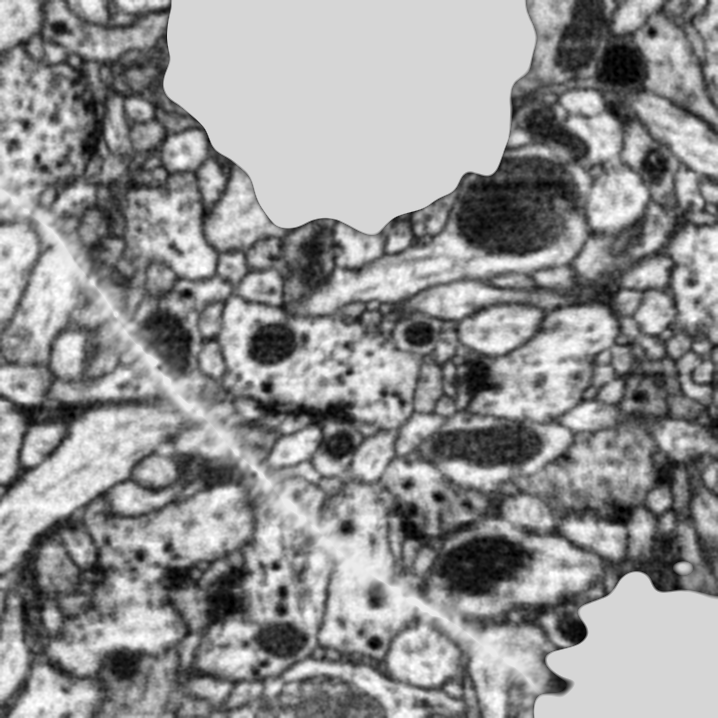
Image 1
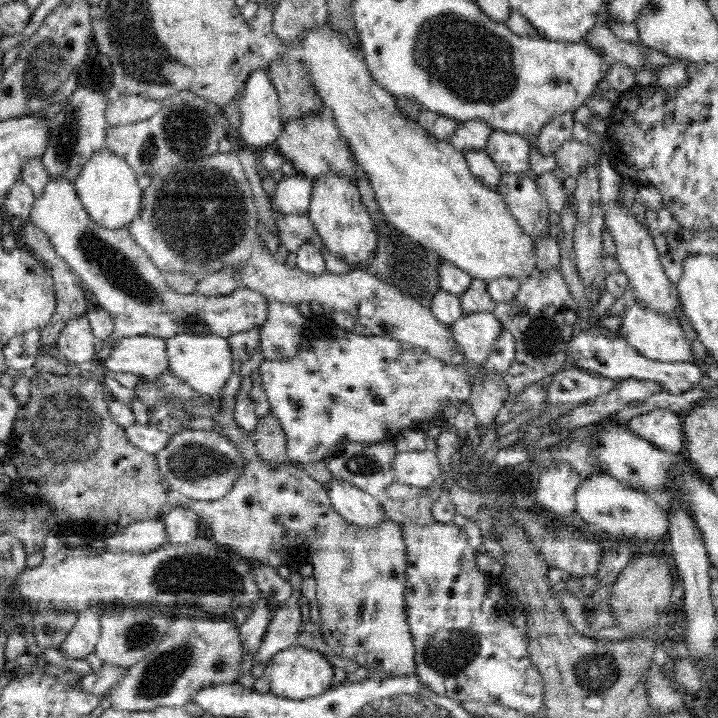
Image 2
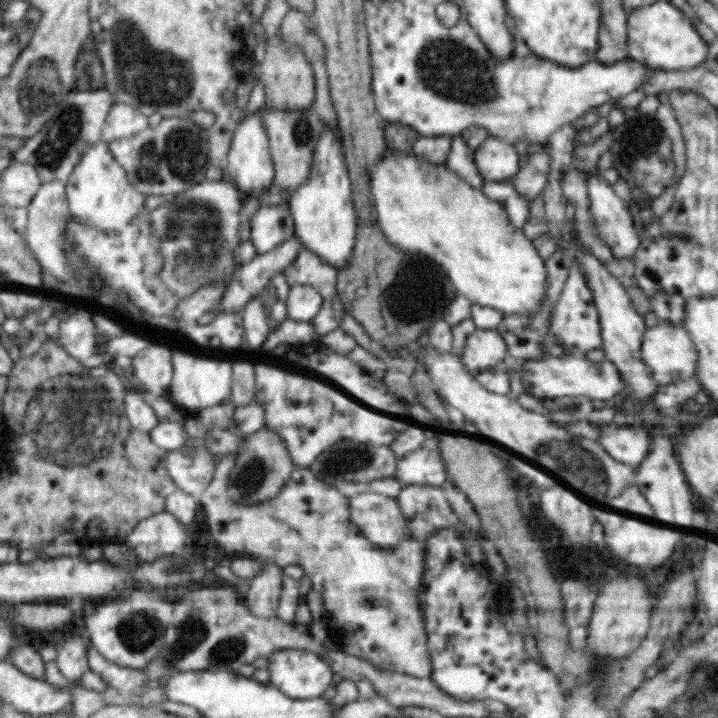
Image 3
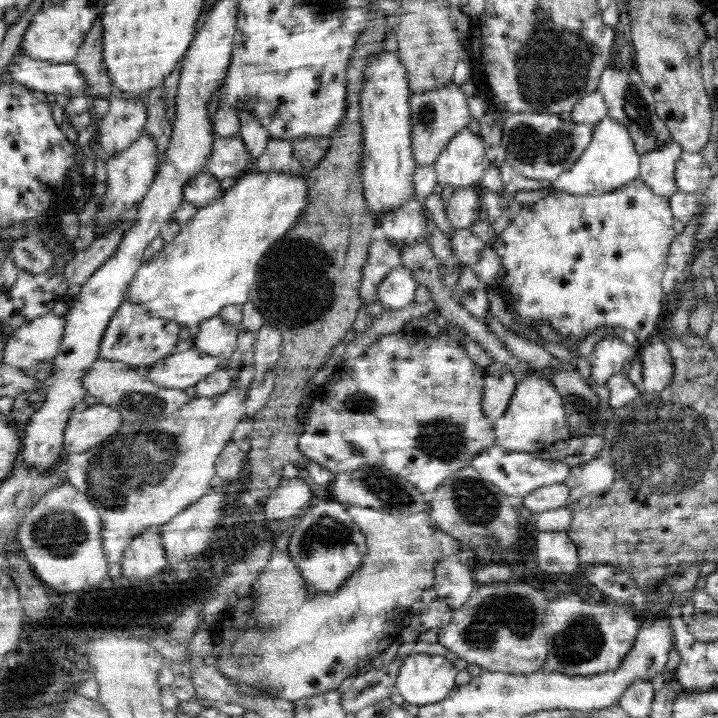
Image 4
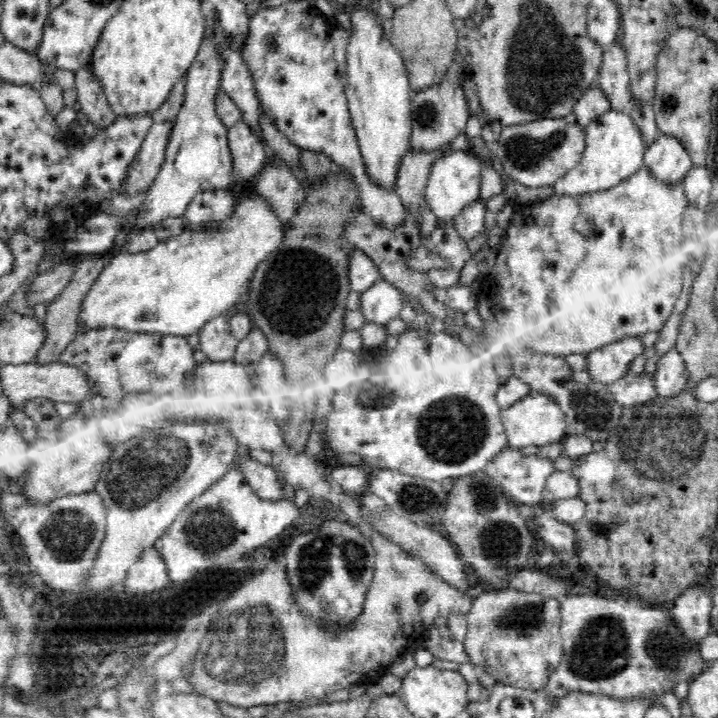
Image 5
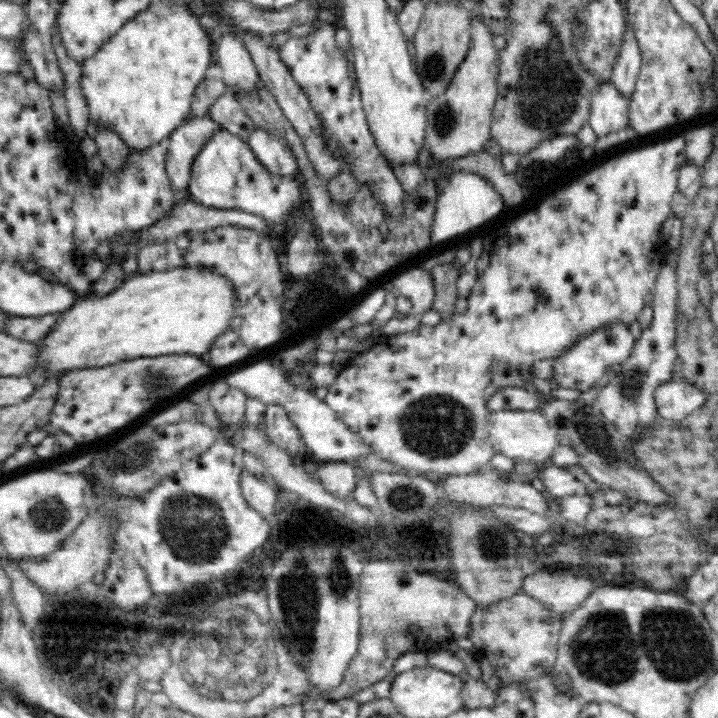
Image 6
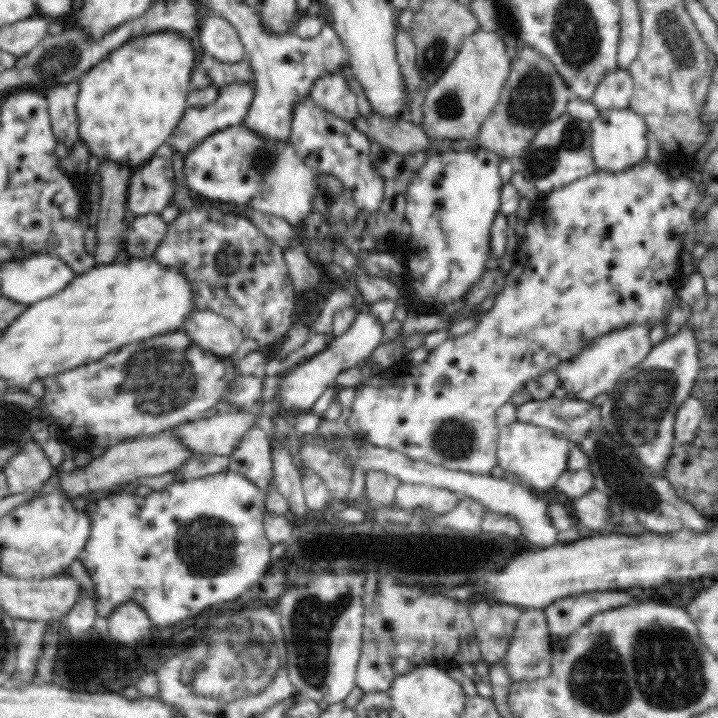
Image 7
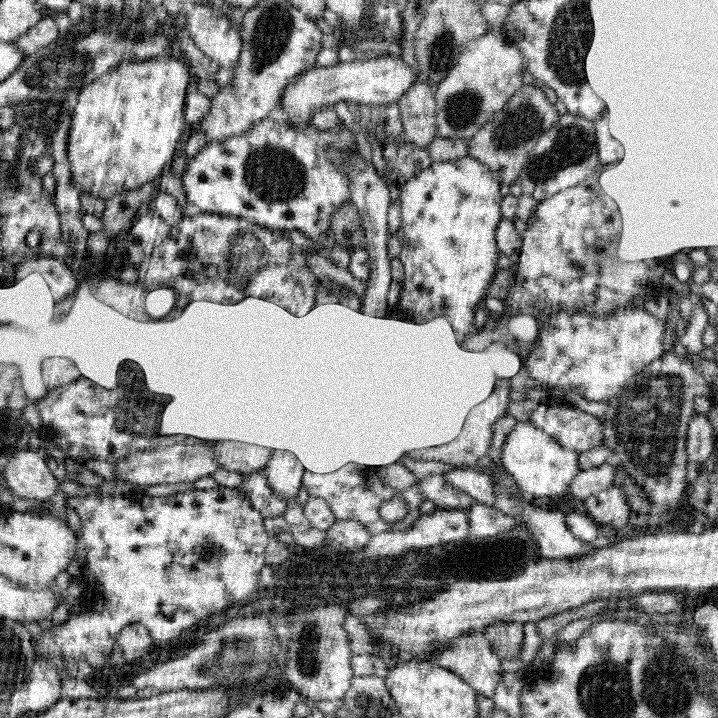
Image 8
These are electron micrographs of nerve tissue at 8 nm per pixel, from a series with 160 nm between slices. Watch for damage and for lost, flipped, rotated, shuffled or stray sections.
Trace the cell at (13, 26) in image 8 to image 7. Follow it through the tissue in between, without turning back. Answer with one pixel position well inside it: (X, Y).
(11, 0)

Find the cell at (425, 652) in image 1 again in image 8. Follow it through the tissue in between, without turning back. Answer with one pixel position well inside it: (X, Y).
(432, 698)

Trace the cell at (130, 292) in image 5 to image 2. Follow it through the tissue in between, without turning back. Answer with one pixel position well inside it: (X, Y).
(423, 186)

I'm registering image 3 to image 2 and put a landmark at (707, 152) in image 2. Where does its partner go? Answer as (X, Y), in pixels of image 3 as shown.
(704, 161)

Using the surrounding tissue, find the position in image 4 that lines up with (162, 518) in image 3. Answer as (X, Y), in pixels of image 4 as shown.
(561, 534)

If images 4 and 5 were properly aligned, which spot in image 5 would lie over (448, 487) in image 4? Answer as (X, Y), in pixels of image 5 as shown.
(454, 475)

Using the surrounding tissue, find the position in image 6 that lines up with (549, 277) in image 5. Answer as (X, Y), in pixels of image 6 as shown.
(539, 259)

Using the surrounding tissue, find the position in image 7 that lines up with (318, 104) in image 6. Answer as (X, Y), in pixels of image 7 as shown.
(307, 88)

